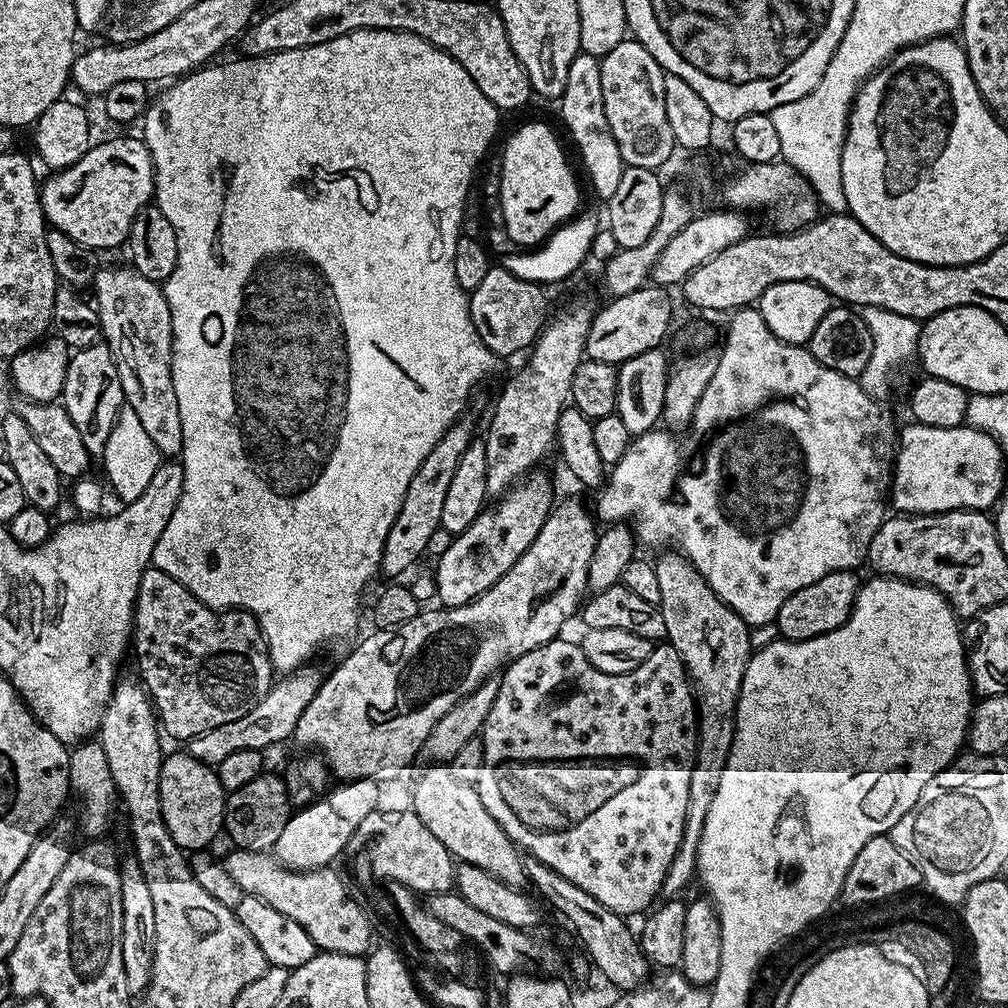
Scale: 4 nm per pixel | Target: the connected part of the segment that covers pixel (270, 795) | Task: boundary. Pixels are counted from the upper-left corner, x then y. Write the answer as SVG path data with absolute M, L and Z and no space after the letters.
M261 774L254 778L254 782L246 782L242 790L231 793L224 801L223 831L233 840L237 849L246 852L268 852L275 849L278 834L283 828L294 809L288 795L283 779L279 775L268 776Z

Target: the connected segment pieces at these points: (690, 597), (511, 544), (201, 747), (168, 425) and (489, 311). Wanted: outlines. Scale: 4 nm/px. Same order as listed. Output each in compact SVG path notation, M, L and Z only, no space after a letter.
M668 550L661 560L655 561L658 586L662 598L659 610L666 622L666 640L682 658L688 678L692 682L696 698L696 761L692 763L690 802L687 803L686 826L678 854L666 870L663 895L676 898L680 891L697 875L696 859L698 842L702 838L702 826L706 826L706 813L718 791L722 770L726 770L726 758L730 758L730 746L736 729L736 707L742 690L742 678L746 674L748 658L754 649L748 633L750 625L730 605L722 602L714 590L702 578L702 574L689 562L687 556L676 550Z
M534 470L528 474L522 481L508 490L498 501L496 508L486 508L480 512L478 518L466 528L466 530L457 533L447 546L447 549L437 557L435 561L436 572L434 582L436 584L436 594L443 607L457 608L460 605L469 604L474 597L482 595L486 590L492 588L494 582L501 580L502 575L510 570L511 566L525 553L538 536L538 532L545 524L554 506L552 500L552 488L548 482L548 476L541 470Z
M313 666L295 668L294 671L281 675L268 689L268 693L260 699L242 718L234 722L226 722L226 726L218 726L214 730L206 730L206 734L198 734L193 740L187 741L186 751L209 766L222 762L222 758L235 754L237 750L269 750L283 740L293 739L298 718L302 718L302 710L310 706L310 698L318 694L322 672Z
M131 266L101 267L96 271L92 290L93 293L96 292L94 306L98 312L103 341L114 354L115 364L118 366L125 405L134 410L134 414L149 435L150 442L154 443L161 457L179 457L184 451L182 414L178 414L178 394L174 390L172 377L172 315L164 297L163 287L155 280L138 275L135 268Z
M494 266L488 271L486 278L482 278L480 285L471 292L468 309L474 322L474 330L496 357L504 358L520 351L523 353L536 343L550 316L548 300L544 297L543 290L545 289L539 283L515 277L510 270Z

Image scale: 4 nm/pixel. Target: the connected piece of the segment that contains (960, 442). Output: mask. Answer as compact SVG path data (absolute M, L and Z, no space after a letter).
M915 422L908 424L899 433L896 461L893 464L890 502L894 504L895 511L905 515L932 515L953 512L954 509L987 511L999 503L1006 490L1007 459L993 436L966 424L958 427L930 427Z

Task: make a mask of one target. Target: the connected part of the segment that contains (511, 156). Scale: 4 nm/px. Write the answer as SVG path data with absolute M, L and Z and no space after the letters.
M536 120L533 124L524 124L504 144L500 156L500 210L504 220L506 234L516 246L540 246L560 227L567 224L581 207L580 188L576 185L576 176L564 157L564 148L556 137L556 132L548 124Z

